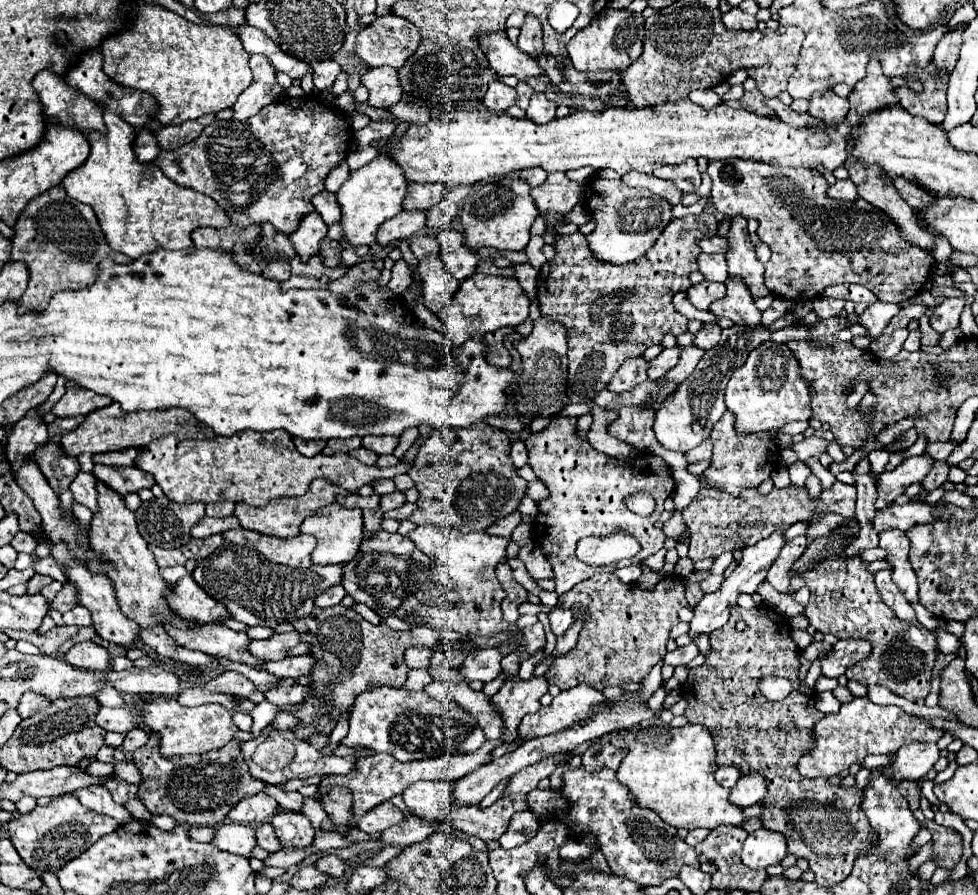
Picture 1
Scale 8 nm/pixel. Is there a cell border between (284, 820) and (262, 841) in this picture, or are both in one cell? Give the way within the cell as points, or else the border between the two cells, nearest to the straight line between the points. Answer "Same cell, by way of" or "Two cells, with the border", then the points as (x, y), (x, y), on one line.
Two cells, with the border (270, 822), (270, 824), (275, 828), (275, 835), (279, 838), (282, 848)

